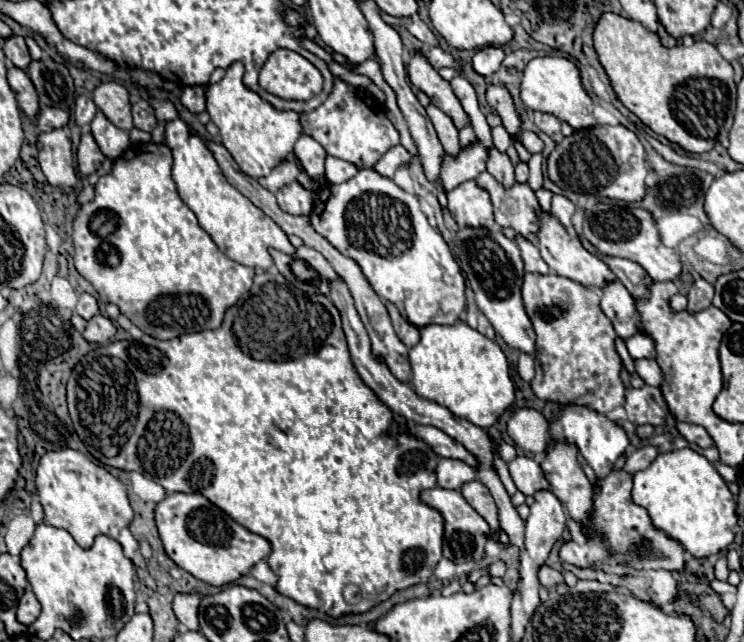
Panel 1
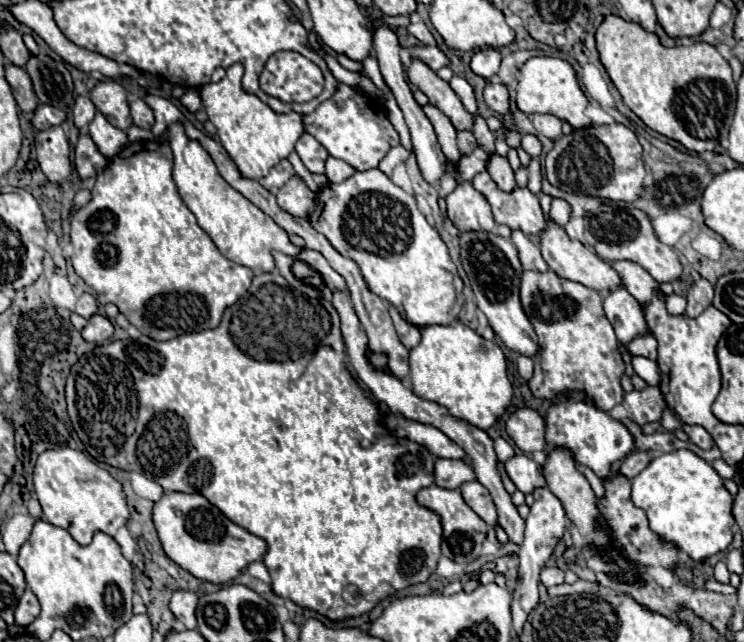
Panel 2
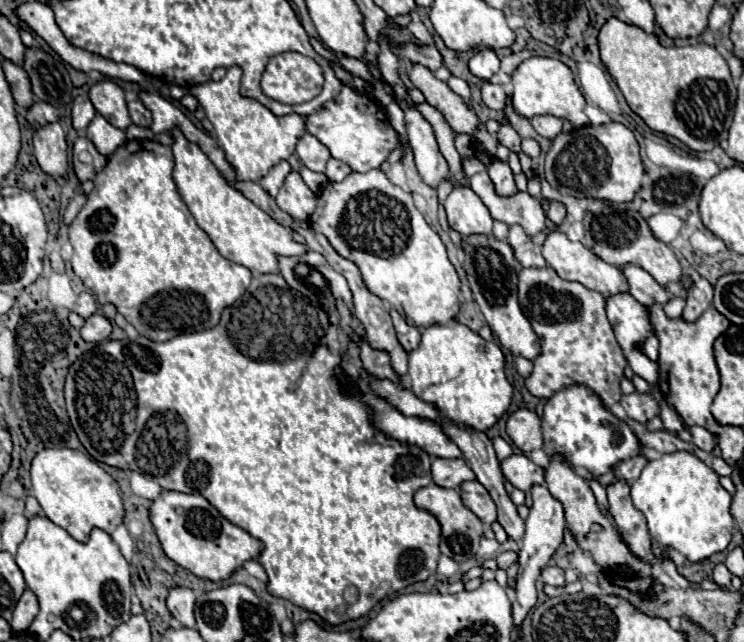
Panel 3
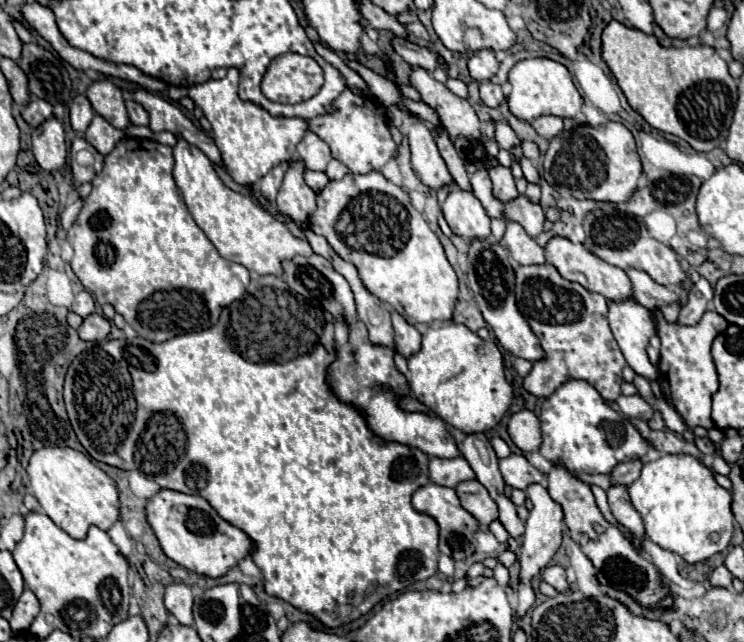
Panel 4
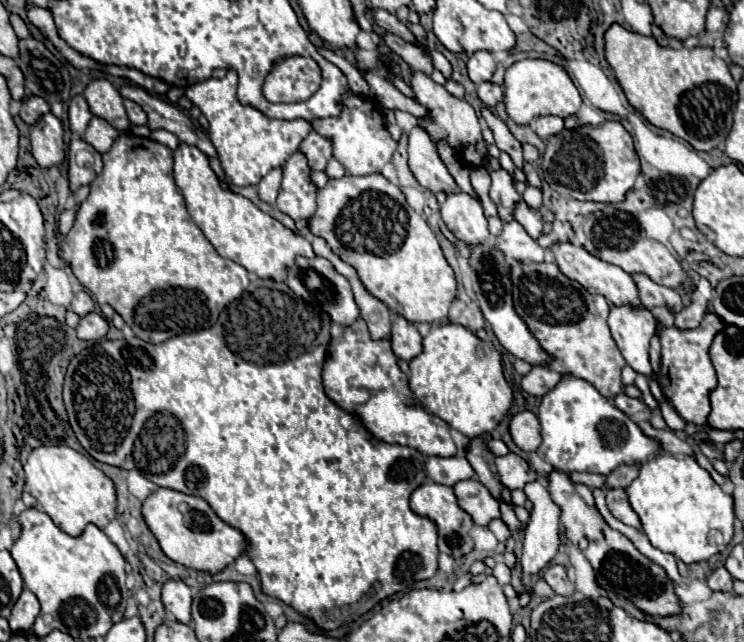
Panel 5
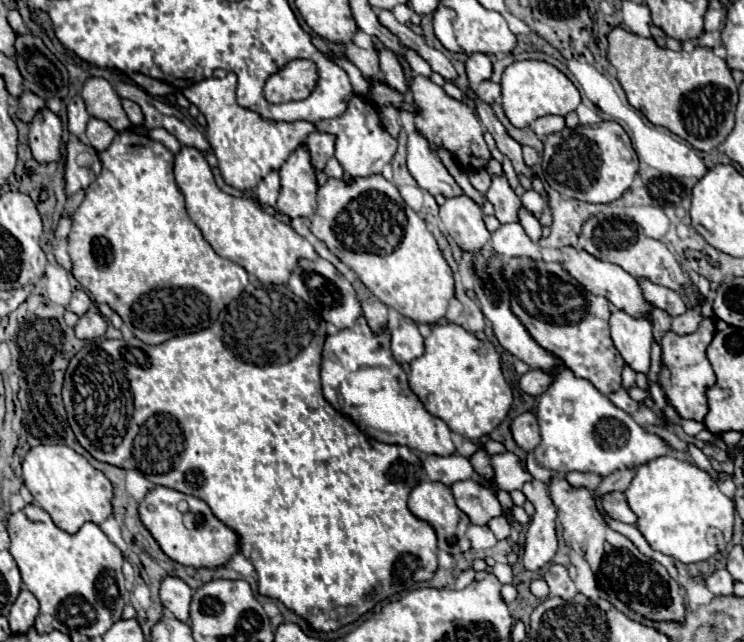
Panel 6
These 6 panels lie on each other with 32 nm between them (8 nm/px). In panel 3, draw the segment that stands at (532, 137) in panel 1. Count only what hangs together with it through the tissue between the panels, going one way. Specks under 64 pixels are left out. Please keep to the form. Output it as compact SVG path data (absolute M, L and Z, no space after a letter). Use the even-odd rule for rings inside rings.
M524 138L524 140L522 140L522 152L524 152L526 156L530 156L532 160L536 160L536 158L540 156L540 146L538 146L536 140Z

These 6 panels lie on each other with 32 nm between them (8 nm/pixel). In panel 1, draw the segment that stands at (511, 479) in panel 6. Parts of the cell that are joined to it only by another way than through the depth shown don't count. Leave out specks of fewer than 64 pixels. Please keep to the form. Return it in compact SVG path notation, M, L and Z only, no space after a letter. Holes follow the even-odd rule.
M516 456L514 460L510 460L508 470L516 488L526 496L532 496L540 488L548 488L548 482L542 474L540 464L528 456Z

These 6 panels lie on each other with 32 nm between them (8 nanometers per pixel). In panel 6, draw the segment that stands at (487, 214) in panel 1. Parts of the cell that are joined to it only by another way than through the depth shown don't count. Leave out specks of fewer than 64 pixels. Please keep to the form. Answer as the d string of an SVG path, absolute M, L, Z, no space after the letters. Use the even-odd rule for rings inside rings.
M468 196L446 200L446 204L440 206L440 222L462 252L474 254L490 242L490 232L482 220L482 210Z

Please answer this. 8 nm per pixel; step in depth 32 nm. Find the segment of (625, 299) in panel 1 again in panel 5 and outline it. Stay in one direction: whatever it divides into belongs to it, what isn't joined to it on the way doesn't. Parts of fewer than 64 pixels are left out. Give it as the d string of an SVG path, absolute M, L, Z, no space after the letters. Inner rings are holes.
M612 306L608 324L612 330L612 338L628 366L644 376L650 376L652 366L648 360L648 348L650 338L656 332L656 322L650 310Z

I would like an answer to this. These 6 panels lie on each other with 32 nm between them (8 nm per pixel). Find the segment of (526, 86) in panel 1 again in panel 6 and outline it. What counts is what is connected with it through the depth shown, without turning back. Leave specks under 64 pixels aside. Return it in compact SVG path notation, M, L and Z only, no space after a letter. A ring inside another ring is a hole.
M538 60L514 62L504 70L500 86L502 86L502 98L500 98L502 110L516 128L526 128L536 118L546 114L566 116L580 104L580 94L576 92L576 86L548 62L538 62Z

